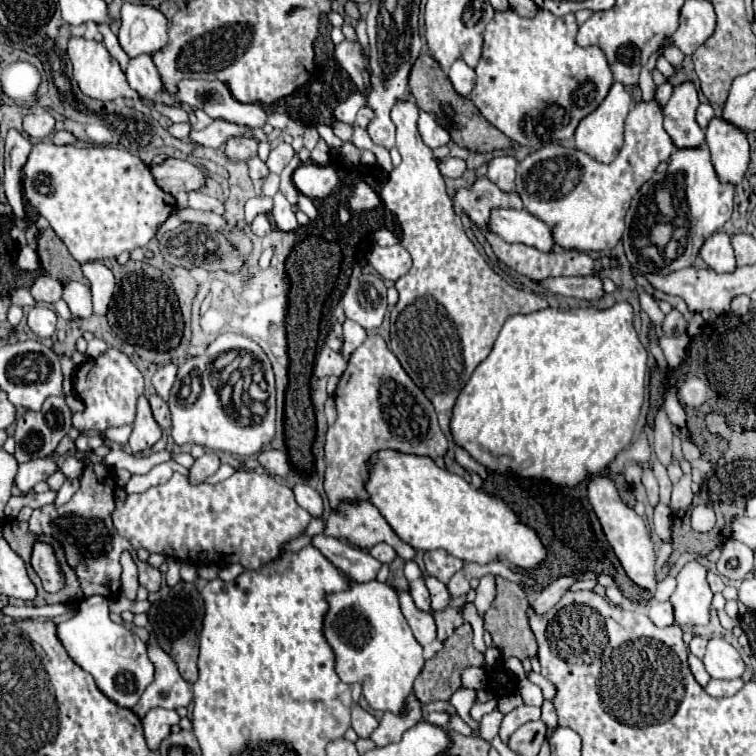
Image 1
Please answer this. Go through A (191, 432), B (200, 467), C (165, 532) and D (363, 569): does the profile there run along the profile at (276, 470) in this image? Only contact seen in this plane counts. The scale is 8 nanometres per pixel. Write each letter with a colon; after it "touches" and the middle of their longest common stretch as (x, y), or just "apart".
A: touches (261, 450)
B: apart
C: touches (275, 477)
D: apart

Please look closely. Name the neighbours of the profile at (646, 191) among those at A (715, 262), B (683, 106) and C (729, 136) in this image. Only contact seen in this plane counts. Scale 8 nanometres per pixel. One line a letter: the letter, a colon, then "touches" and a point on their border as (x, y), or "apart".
A: touches (705, 240)
B: touches (690, 147)
C: touches (714, 169)

